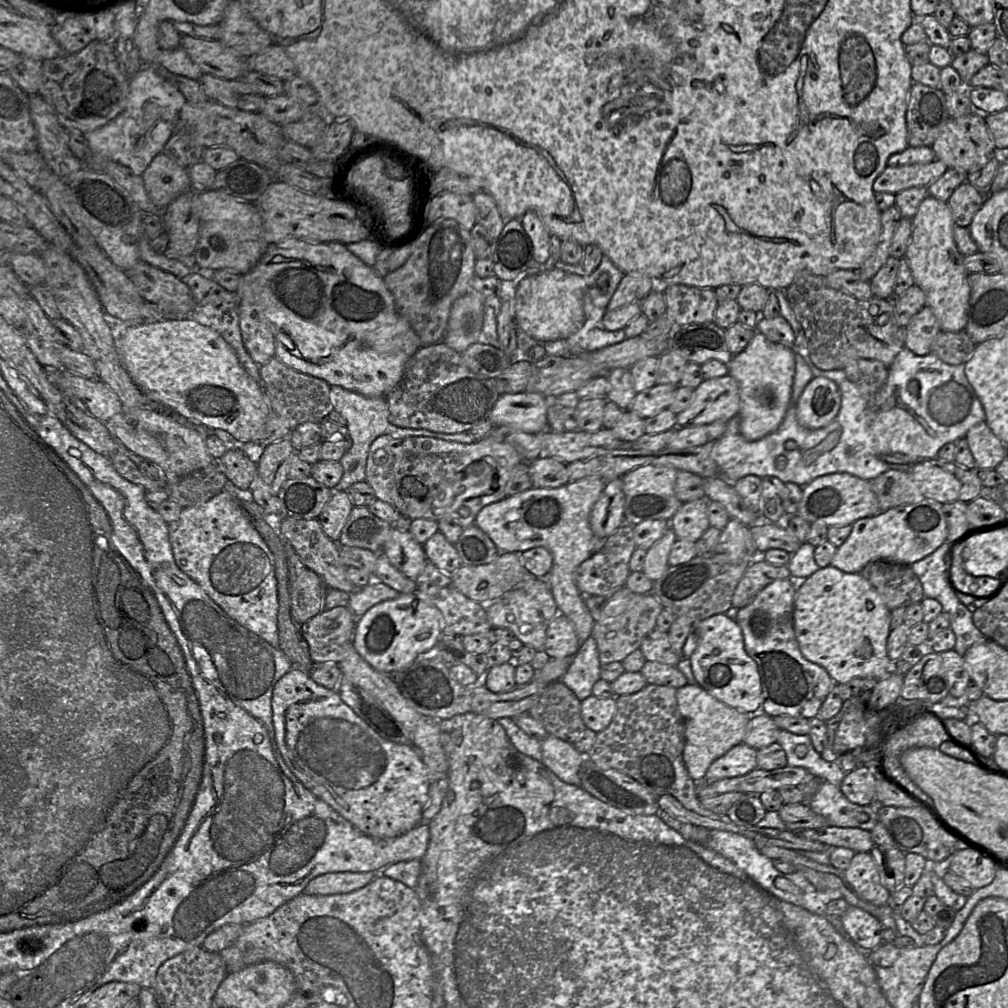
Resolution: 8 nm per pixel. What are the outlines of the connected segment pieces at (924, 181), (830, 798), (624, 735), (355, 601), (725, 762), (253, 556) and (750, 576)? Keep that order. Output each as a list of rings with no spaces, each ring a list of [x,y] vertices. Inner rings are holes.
[[[936,159],[927,164],[888,165],[873,183],[874,192],[898,192],[911,188],[928,187],[948,169],[946,164]]]
[[[820,781],[809,807],[815,813],[824,816],[829,822],[829,826],[859,828],[870,832],[878,822],[876,803],[854,804],[844,796],[839,786],[829,782]],[[859,812],[868,815],[866,822],[859,822],[855,818]]]
[[[648,684],[642,690],[616,697],[617,710],[611,723],[596,735],[587,757],[603,769],[618,770],[653,793],[661,810],[681,822],[691,823],[710,830],[739,834],[758,846],[778,846],[808,852],[829,852],[835,847],[810,841],[789,830],[745,827],[734,823],[728,815],[718,815],[701,805],[697,796],[697,783],[685,766],[683,751],[686,744],[685,720],[681,715],[676,688]]]
[[[372,580],[368,585],[350,594],[348,607],[356,618],[360,618],[371,607],[399,597],[400,593],[386,584]]]
[[[744,743],[733,747],[710,765],[701,782],[743,776],[753,771],[757,768],[756,754],[756,749]]]
[[[228,482],[225,490],[209,501],[182,508],[179,517],[167,523],[169,540],[181,571],[197,582],[228,616],[279,648],[275,559],[242,504],[249,499],[249,490],[240,490]]]
[[[762,556],[753,561],[740,579],[732,598],[732,606],[742,608],[768,584],[777,579],[790,578],[787,565],[772,565]]]

